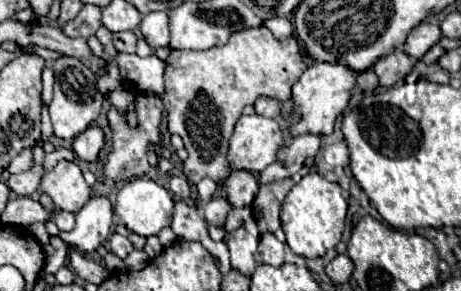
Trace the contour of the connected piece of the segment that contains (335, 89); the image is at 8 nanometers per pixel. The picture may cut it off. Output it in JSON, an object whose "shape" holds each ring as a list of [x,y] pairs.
{"shape":[[[314,63],[310,65],[302,77],[292,87],[292,101],[294,101],[294,115],[298,115],[298,121],[288,125],[286,131],[292,137],[314,133],[314,135],[330,135],[334,129],[336,117],[348,107],[350,93],[354,91],[358,73],[348,69],[346,65],[330,65],[330,63]]]}

